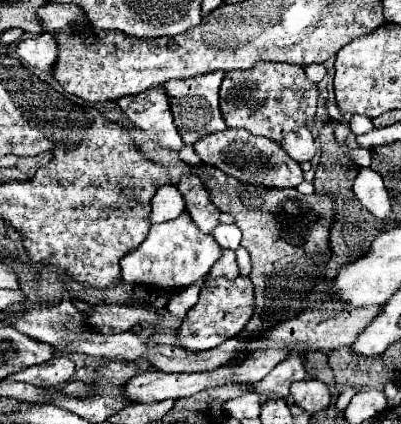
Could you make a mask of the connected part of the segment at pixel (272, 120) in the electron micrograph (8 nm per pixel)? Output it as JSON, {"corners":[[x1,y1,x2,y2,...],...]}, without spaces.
{"corners":[[259,62,249,70,227,72,221,84,221,114,225,118,225,124,229,128,243,128,255,136,263,136,273,142,281,142,287,132,307,126,307,120,315,118,315,108,317,108,315,104,317,104,317,84,305,78,305,72,301,66,279,64,279,62]]}

